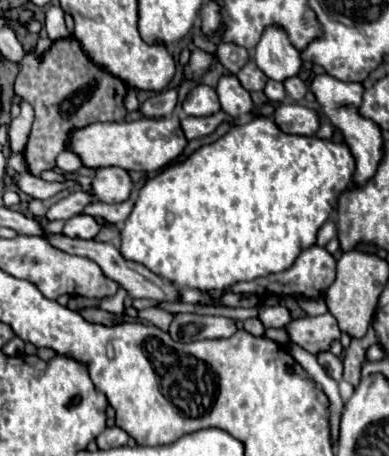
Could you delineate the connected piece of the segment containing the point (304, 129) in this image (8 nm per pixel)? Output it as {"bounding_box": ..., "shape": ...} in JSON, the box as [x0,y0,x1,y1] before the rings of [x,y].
{"bounding_box":[273,102,321,136],"shape":[[[287,102],[275,110],[273,120],[287,134],[315,136],[321,124],[321,114],[315,108],[297,102]]]}

